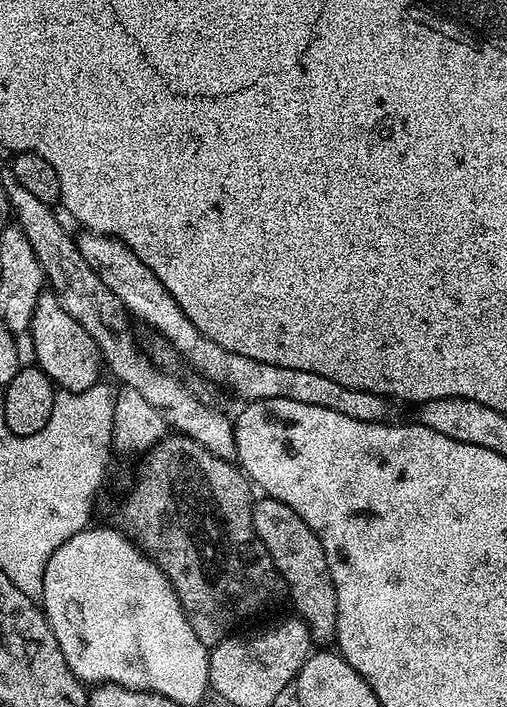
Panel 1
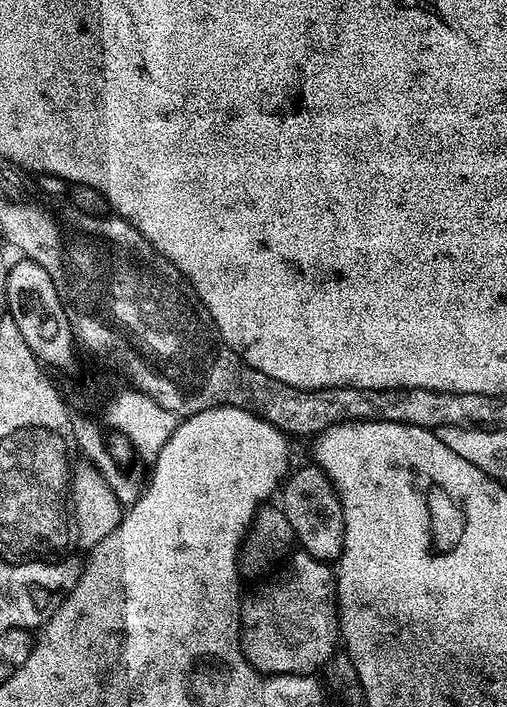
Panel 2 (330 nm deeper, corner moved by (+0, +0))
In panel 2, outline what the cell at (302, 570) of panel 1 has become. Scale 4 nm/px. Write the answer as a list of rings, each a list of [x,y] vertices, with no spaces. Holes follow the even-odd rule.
[[[308,462],[305,468],[295,472],[296,469],[282,485],[282,507],[286,514],[286,522],[290,522],[295,543],[316,560],[339,561],[344,549],[344,515],[336,488],[324,470],[316,467],[315,463]]]

